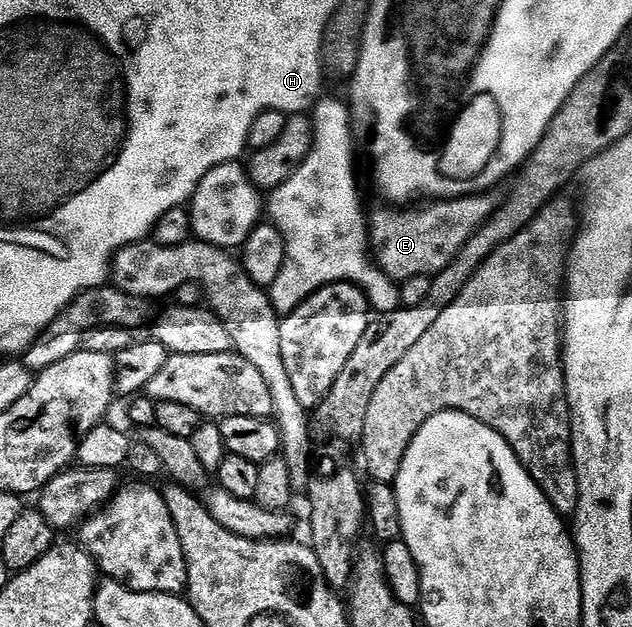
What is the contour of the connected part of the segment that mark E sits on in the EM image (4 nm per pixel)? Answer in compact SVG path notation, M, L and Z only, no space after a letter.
M493 195L433 199L425 203L429 205L417 205L414 209L389 207L393 209L370 212L367 245L377 268L387 274L389 280L398 283L416 277L432 278L443 272L478 229L497 212L499 201L489 196Z

